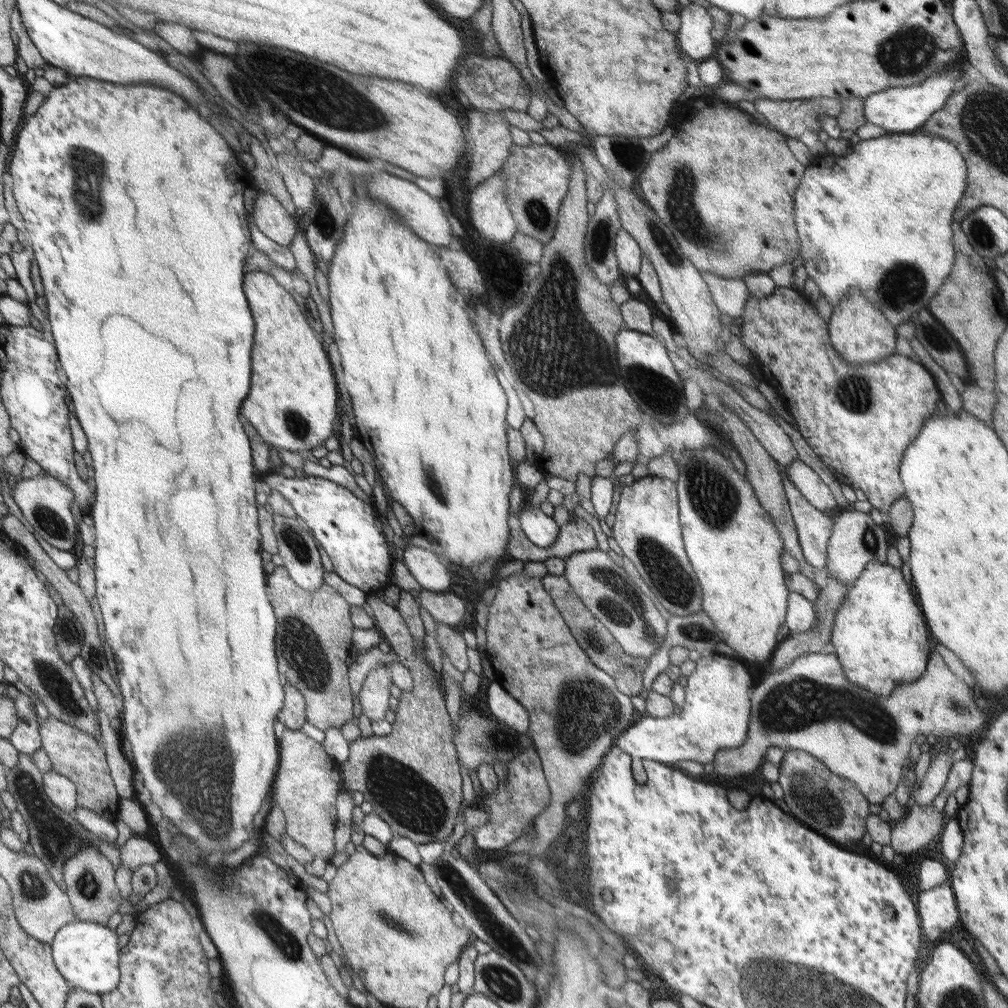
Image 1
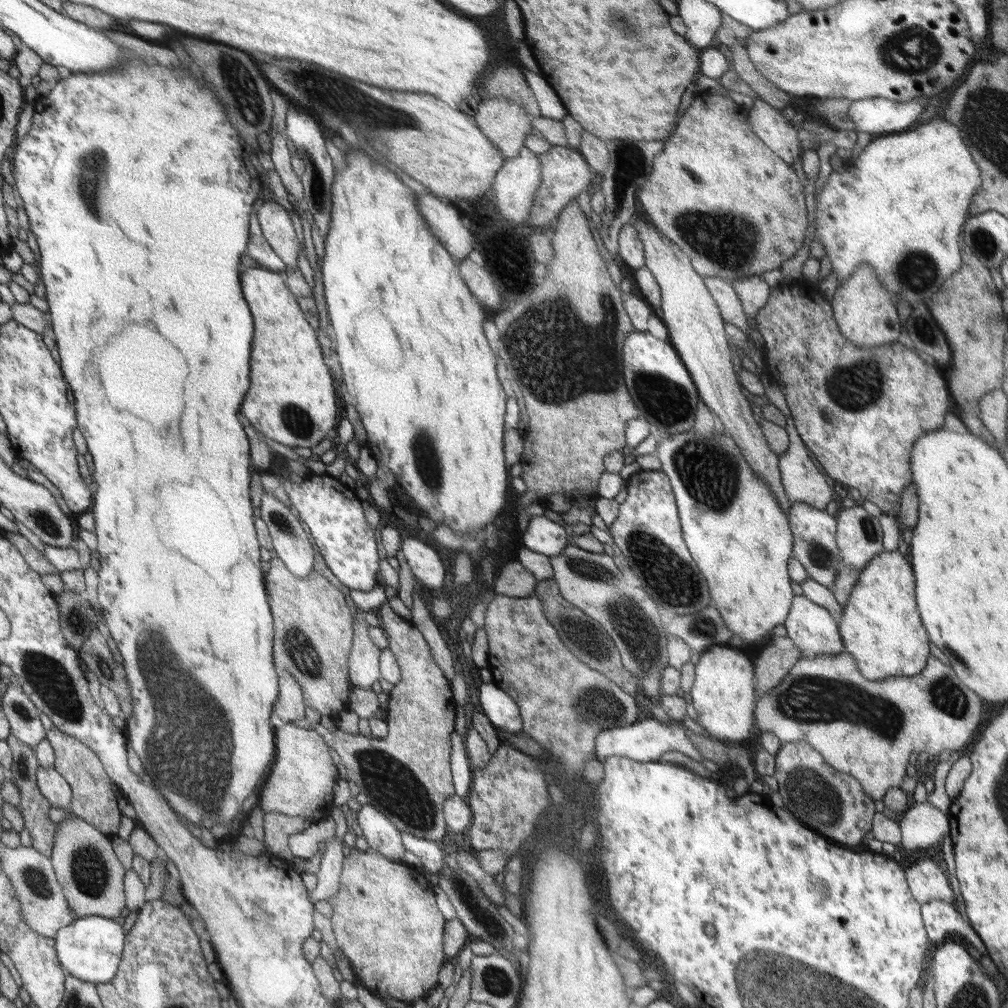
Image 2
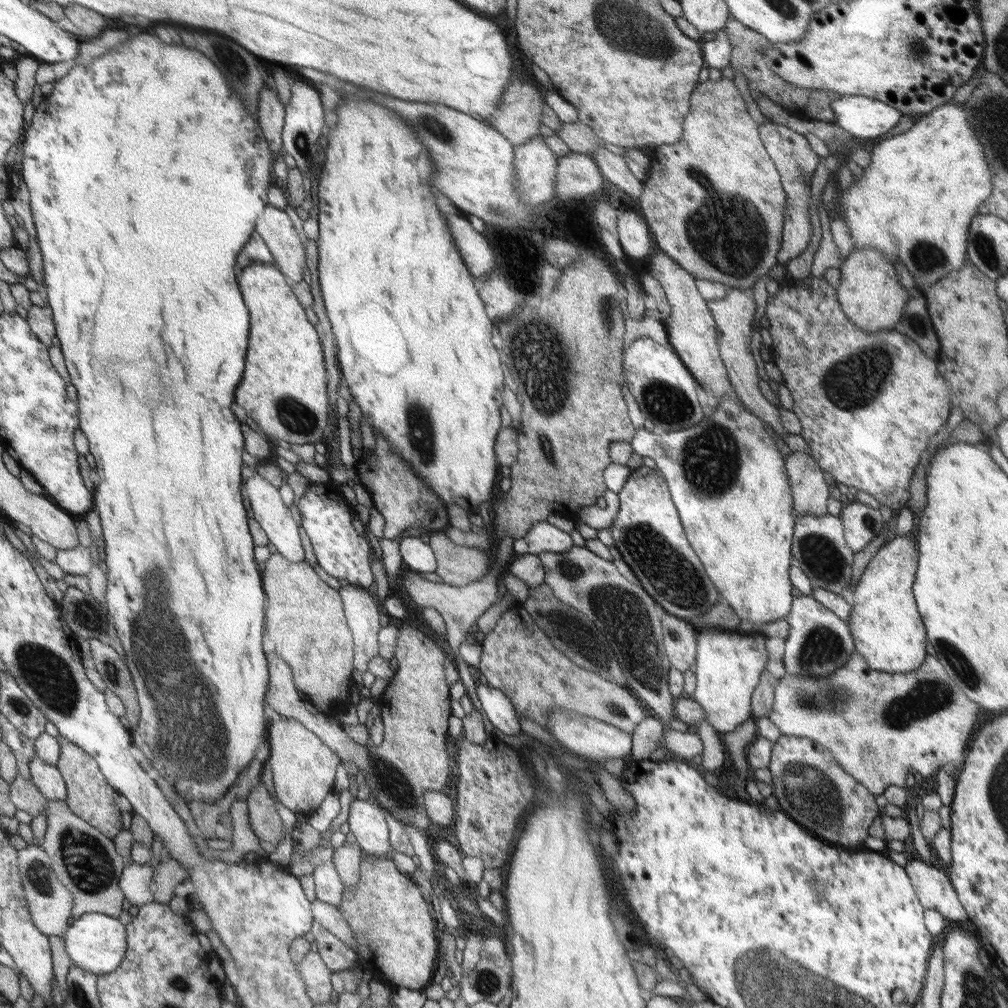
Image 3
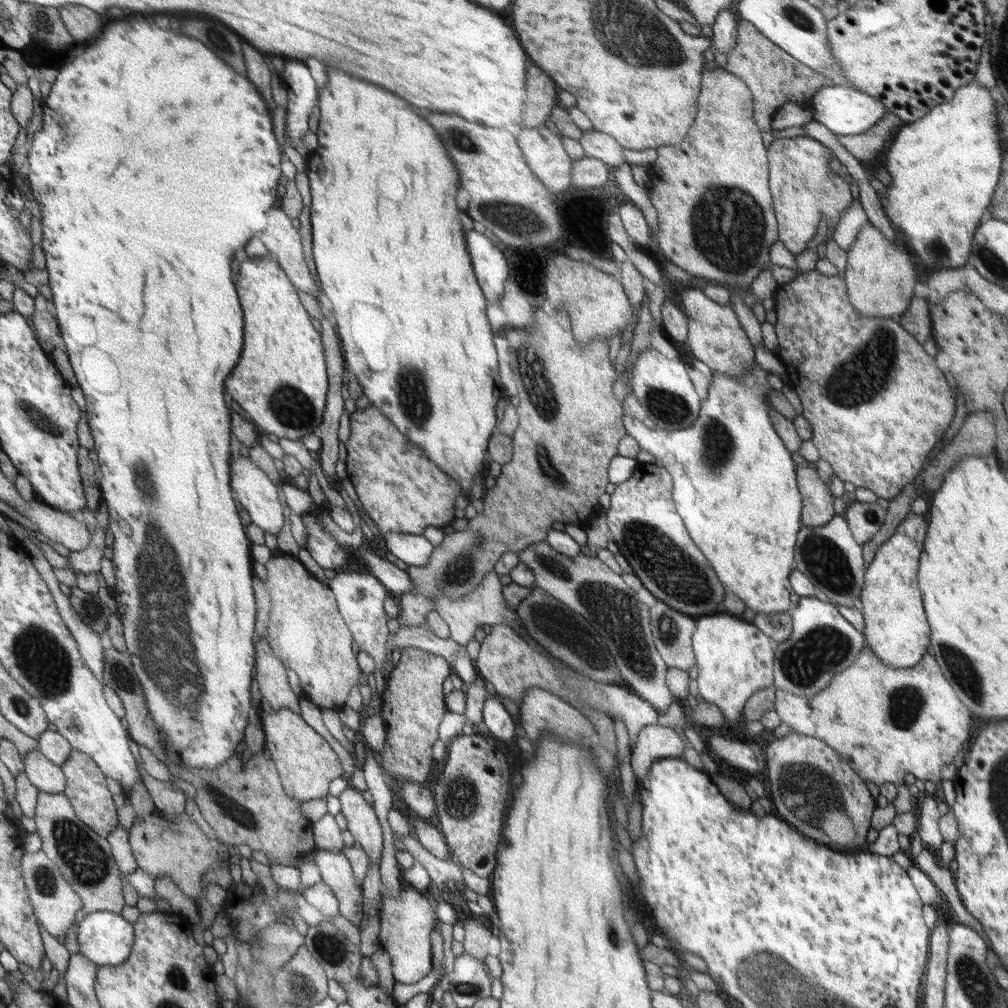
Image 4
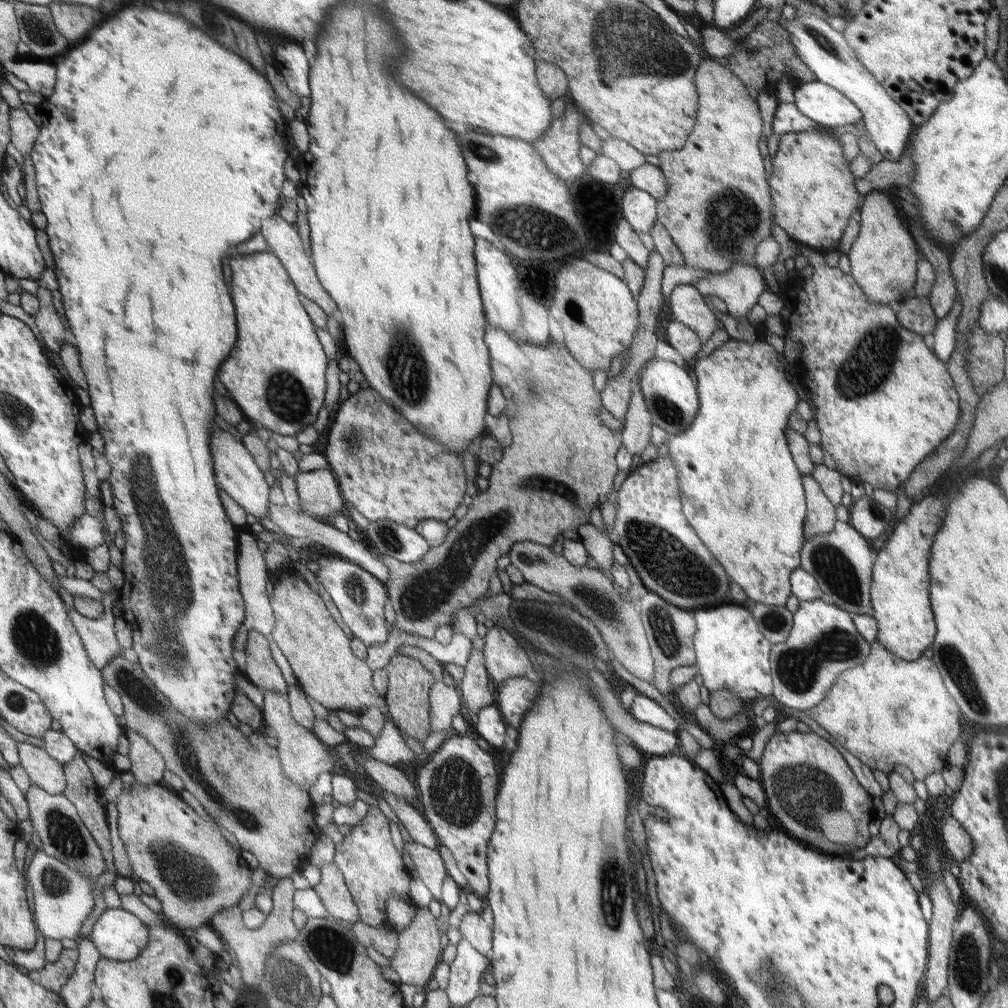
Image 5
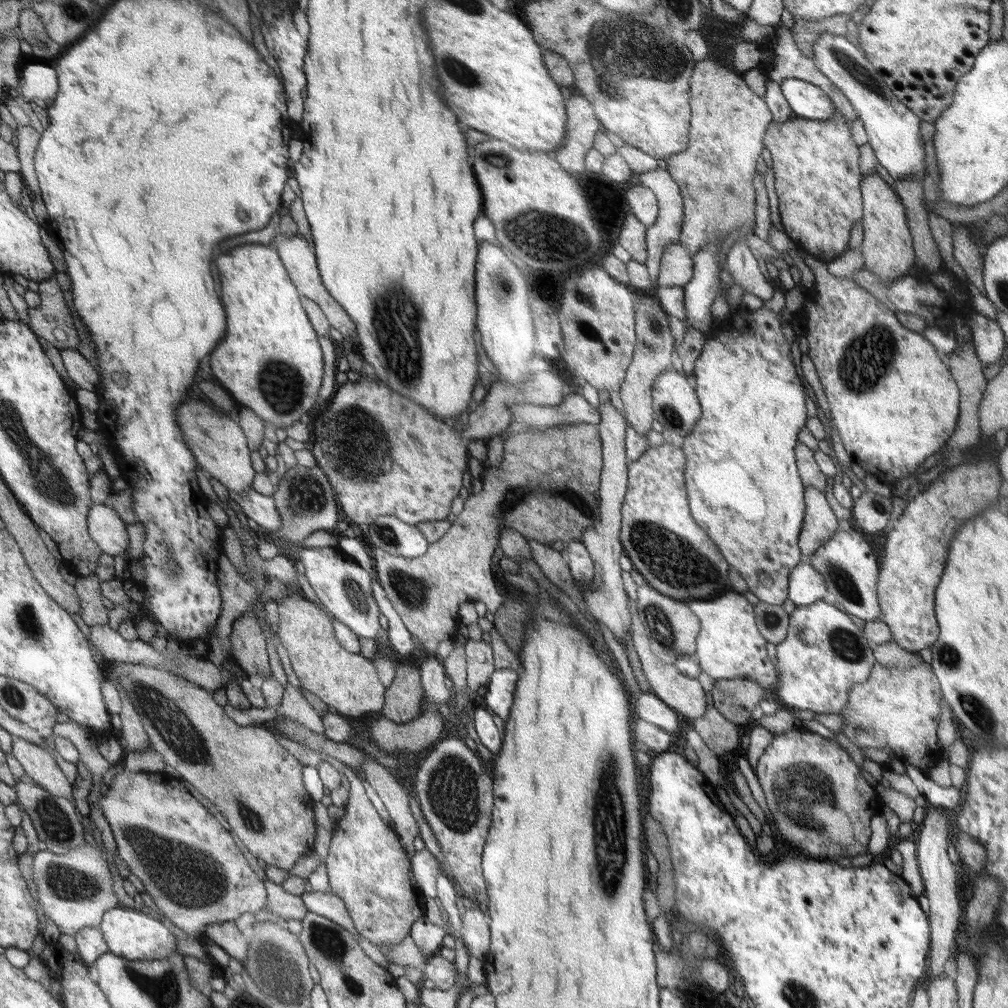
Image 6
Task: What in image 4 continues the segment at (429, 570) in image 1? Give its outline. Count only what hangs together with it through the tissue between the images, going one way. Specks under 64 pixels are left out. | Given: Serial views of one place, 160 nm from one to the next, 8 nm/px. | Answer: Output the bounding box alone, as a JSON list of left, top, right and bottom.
[382,532,433,567]

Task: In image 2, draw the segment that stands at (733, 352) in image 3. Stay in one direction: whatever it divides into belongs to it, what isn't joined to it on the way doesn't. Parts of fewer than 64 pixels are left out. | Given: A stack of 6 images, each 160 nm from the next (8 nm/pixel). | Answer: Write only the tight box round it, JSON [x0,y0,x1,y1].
[729,276,770,318]

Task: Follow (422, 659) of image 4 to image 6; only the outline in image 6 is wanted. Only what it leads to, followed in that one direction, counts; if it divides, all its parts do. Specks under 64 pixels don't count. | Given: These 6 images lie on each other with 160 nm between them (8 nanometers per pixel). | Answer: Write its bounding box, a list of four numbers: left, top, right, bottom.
[381,665,422,724]

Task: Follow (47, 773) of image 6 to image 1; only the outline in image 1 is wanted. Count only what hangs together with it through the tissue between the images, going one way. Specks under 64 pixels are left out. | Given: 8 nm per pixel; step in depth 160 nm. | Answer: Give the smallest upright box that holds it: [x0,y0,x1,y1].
[44,770,78,813]

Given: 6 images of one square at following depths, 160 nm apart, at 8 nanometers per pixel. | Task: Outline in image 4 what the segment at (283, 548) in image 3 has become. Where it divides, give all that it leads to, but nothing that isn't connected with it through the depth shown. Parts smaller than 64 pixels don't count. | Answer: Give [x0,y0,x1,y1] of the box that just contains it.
[229,457,283,536]

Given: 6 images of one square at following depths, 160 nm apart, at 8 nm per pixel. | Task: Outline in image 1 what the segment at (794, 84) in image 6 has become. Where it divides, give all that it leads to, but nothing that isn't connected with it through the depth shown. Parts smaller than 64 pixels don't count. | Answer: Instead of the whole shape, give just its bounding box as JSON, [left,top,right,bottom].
[862,65,959,132]

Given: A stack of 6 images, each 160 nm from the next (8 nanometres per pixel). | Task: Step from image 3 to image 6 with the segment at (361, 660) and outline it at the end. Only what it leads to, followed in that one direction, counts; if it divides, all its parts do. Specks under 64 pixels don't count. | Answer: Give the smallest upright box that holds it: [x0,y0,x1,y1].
[297,547,380,639]

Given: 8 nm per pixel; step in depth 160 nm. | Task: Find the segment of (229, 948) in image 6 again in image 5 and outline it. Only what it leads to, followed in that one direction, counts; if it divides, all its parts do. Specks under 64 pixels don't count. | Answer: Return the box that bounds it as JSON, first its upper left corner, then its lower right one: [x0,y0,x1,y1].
[208,877,299,986]

